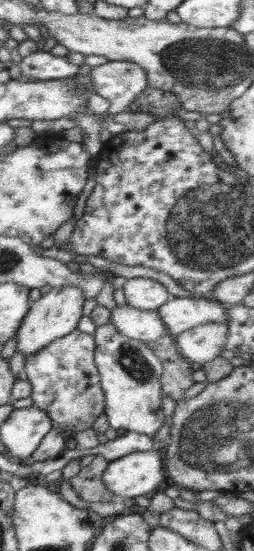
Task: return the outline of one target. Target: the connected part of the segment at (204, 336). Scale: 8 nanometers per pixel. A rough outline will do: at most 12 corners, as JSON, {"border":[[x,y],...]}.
{"border":[[224,323],[199,324],[177,335],[179,352],[202,366],[225,349]]}

